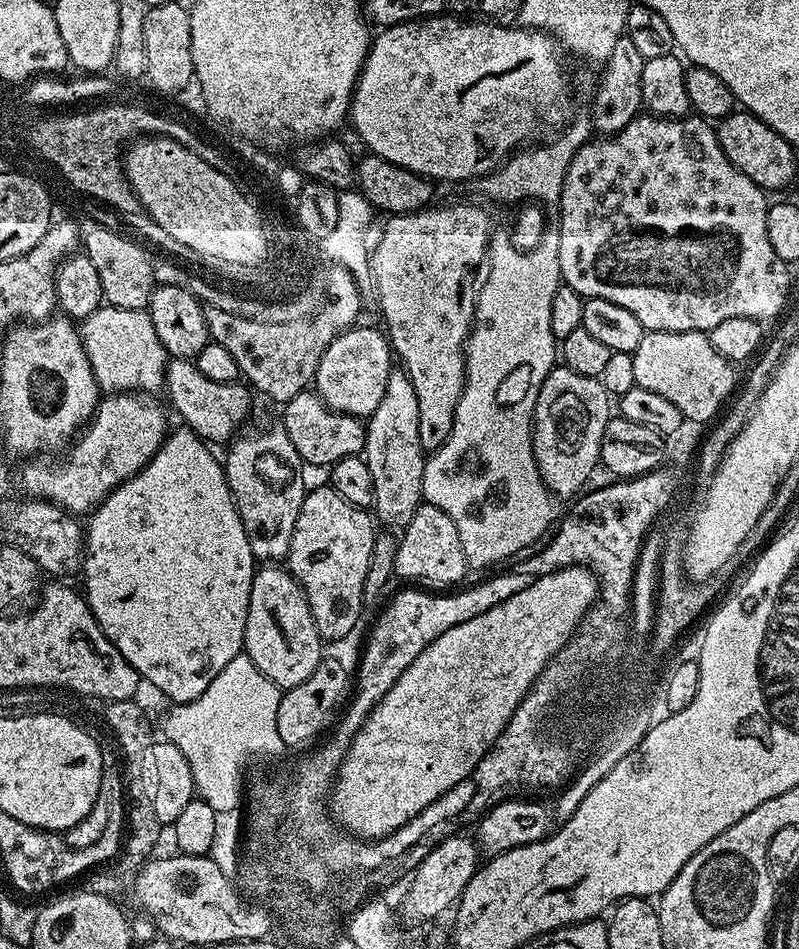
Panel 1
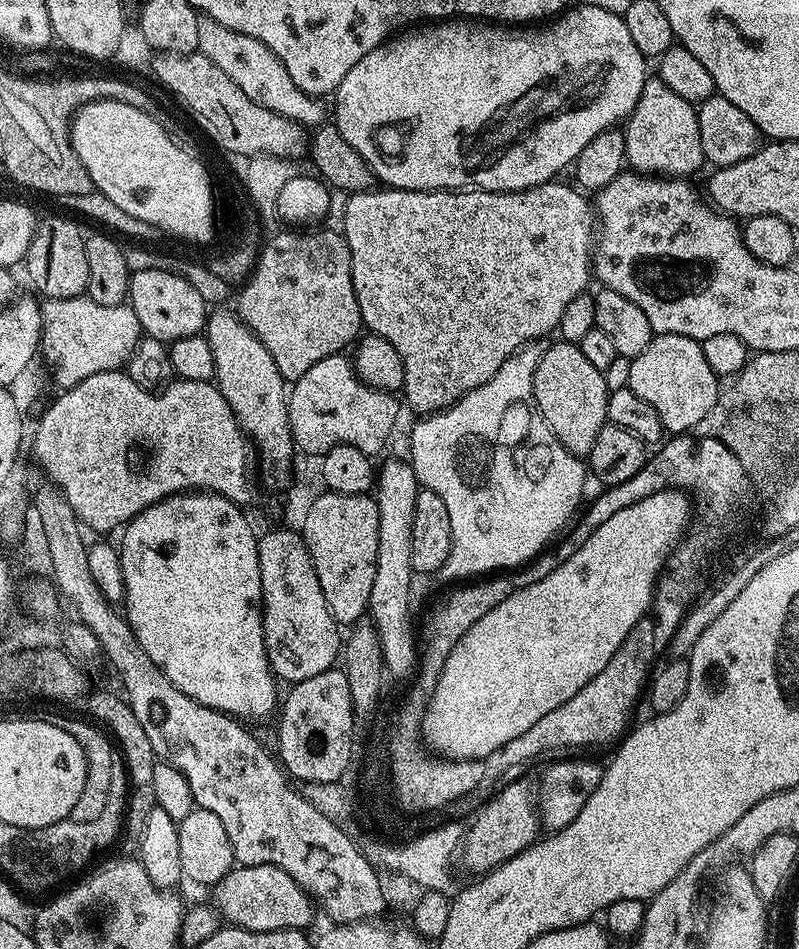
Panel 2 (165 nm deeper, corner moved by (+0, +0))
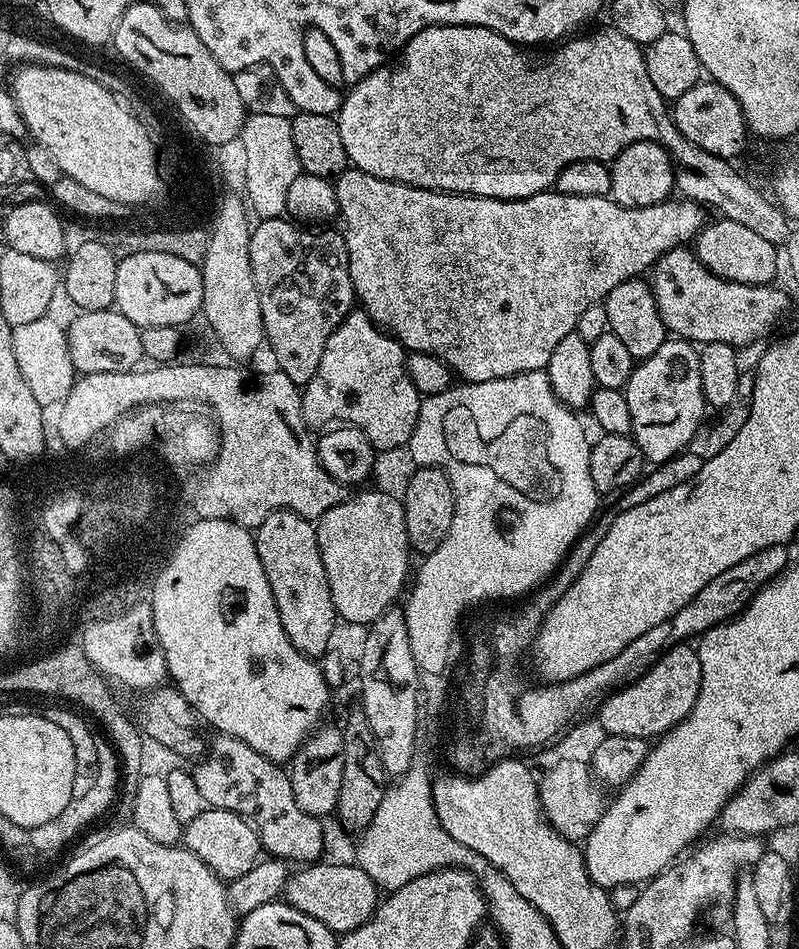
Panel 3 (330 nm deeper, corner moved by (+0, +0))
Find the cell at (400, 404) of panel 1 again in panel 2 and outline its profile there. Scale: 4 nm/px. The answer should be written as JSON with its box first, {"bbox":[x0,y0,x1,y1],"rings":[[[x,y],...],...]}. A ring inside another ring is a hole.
{"bbox":[367,459,418,677],"rings":[[[407,459],[388,460],[379,465],[374,481],[374,499],[378,506],[378,558],[374,586],[370,590],[367,615],[378,630],[382,642],[384,666],[389,677],[413,675],[418,664],[418,636],[412,633],[412,563],[410,549],[414,543],[414,502],[418,485]]]}

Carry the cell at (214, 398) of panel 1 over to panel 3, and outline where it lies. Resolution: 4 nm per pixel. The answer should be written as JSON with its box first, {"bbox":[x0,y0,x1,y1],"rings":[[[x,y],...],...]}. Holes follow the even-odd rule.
{"bbox":[67,308,145,373],"rings":[[[103,308],[97,312],[81,311],[80,316],[67,325],[68,350],[72,365],[77,373],[89,372],[131,372],[145,359],[142,350],[141,329],[130,318],[126,318],[112,308]]]}

